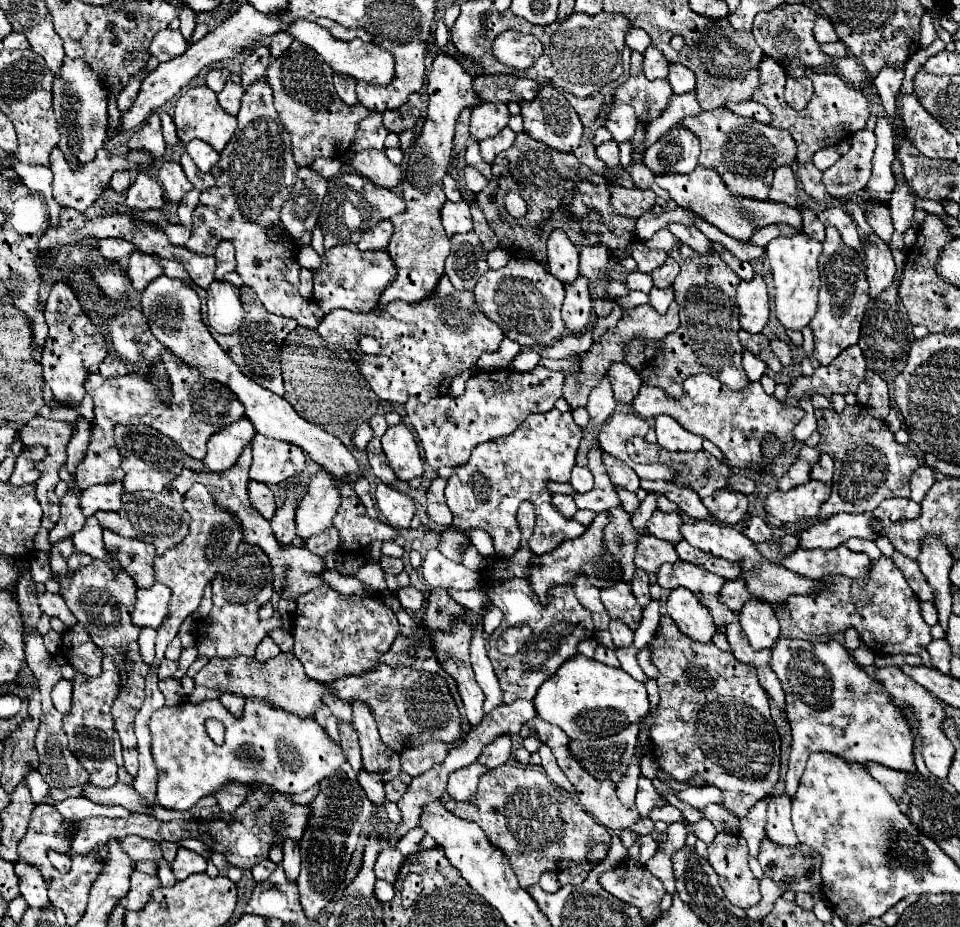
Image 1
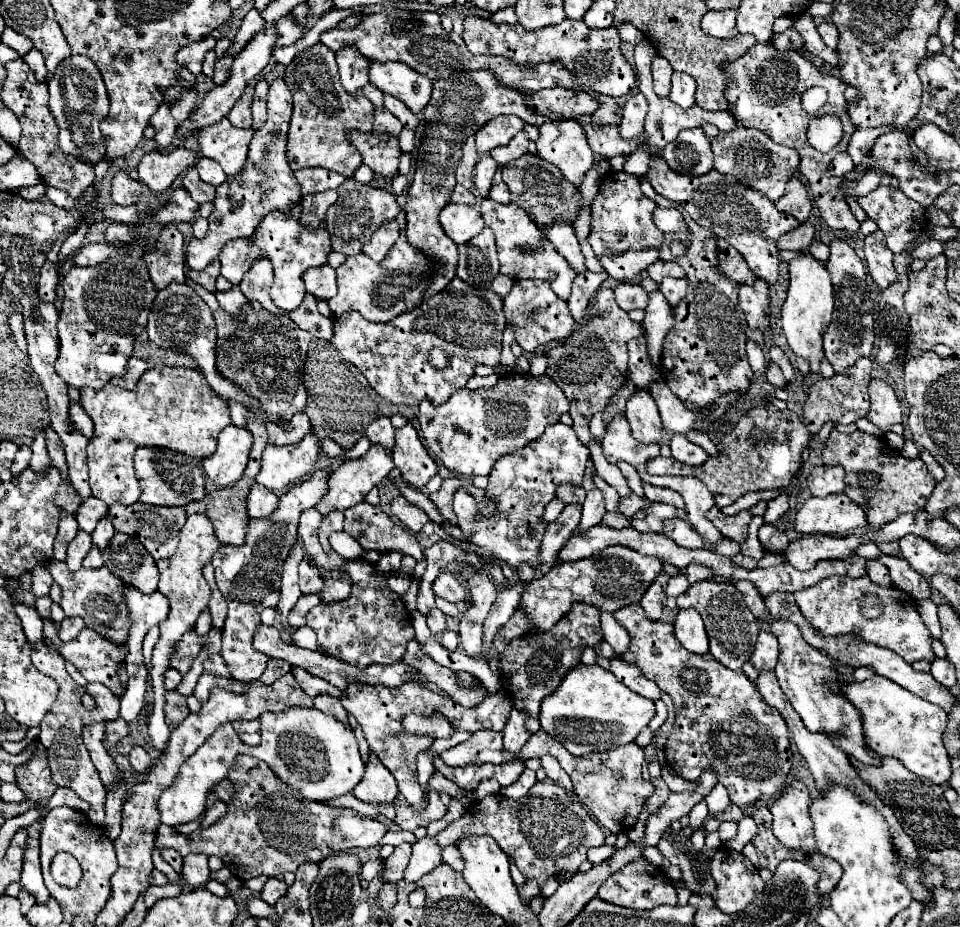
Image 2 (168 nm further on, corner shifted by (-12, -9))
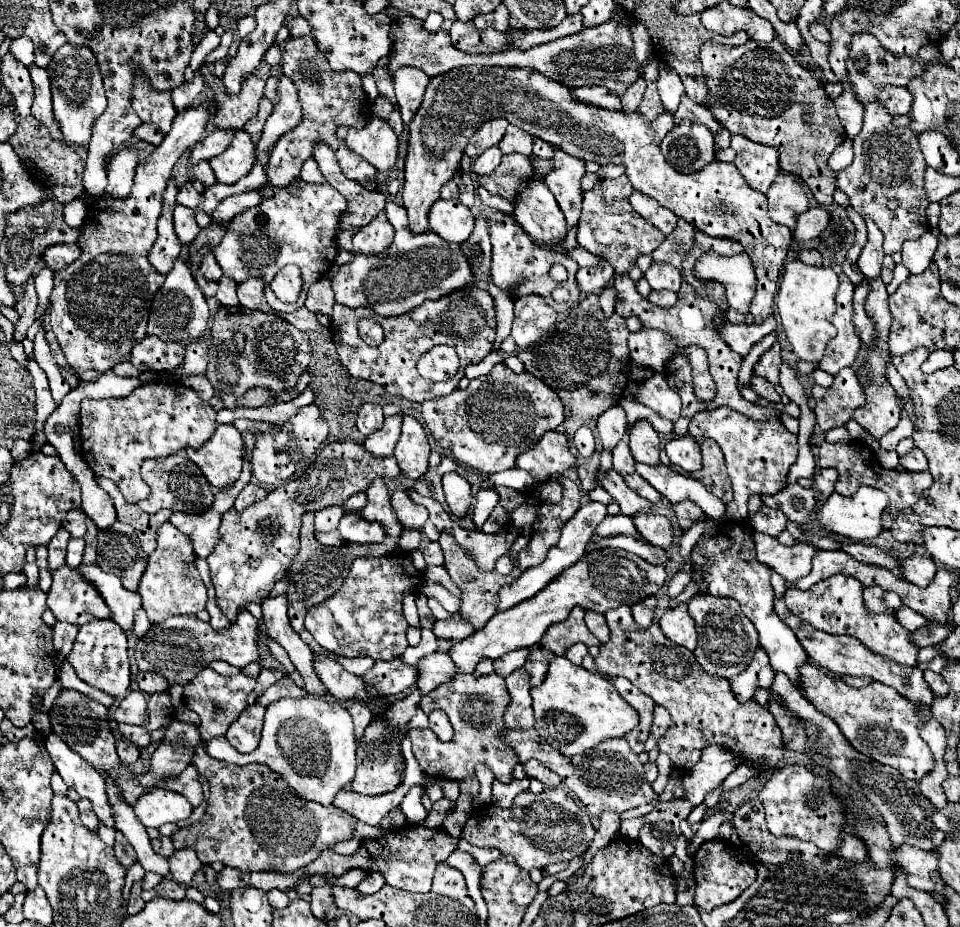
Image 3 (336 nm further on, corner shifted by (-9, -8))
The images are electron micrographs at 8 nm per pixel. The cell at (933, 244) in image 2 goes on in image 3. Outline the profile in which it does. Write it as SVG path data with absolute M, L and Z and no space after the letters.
M902 263L896 264L894 268L894 277L891 283L886 286L888 295L894 294L899 284L904 282L909 275L910 273L908 273L908 269Z

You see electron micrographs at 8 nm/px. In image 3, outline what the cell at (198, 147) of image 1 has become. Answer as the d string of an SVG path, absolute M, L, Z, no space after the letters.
M201 162L201 164L193 166L193 168L189 168L189 170L187 170L187 176L189 176L189 180L193 182L193 186L195 186L201 194L205 192L205 188L217 184L217 178L215 178L213 168L211 168L209 162Z

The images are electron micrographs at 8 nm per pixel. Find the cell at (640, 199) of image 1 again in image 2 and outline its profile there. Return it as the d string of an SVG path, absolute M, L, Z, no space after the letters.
M610 171L602 177L598 195L592 201L592 231L588 235L588 243L592 245L596 257L600 255L618 255L622 251L640 249L640 241L643 248L660 247L664 241L664 233L654 225L652 211L656 209L656 203L642 195L640 191L640 179L628 173Z

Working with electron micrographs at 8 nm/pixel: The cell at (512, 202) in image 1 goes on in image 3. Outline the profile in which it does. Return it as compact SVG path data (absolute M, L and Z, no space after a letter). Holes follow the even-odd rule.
M493 212L489 218L489 232L491 232L491 244L493 244L493 264L491 264L491 278L493 282L509 292L511 298L523 296L523 294L539 294L547 300L547 304L551 308L555 308L557 312L565 312L571 306L575 306L581 298L581 292L577 292L577 282L575 282L575 272L577 272L577 262L573 262L567 254L563 256L561 252L549 250L549 248L541 248L533 242L533 238L529 234L525 234L525 230L521 228L521 224L517 222L517 218L513 214L503 214L503 212ZM551 264L563 264L569 270L569 280L567 282L555 282L549 278L549 268ZM565 286L571 294L571 298L563 304L553 300L553 290Z

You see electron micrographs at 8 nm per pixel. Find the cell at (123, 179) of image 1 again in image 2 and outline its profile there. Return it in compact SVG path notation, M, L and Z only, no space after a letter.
M120 171L112 177L112 191L110 191L110 197L116 205L134 205L138 203L140 199L140 193L142 193L142 185L140 181L132 179L128 173Z

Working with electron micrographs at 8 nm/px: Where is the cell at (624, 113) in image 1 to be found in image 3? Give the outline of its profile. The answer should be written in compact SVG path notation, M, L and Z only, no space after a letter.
M639 78L637 82L633 82L633 86L629 86L629 90L625 92L625 96L621 98L625 114L637 112L639 104L641 104L641 98L643 98L643 92L645 92L645 80L643 78Z

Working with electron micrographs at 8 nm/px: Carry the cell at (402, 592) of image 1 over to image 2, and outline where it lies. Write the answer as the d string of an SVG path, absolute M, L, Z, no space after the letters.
M434 609L434 611L426 617L426 621L428 621L428 627L430 627L430 631L432 631L434 635L444 633L444 629L446 629L446 617L444 617L444 613L442 613L440 609Z

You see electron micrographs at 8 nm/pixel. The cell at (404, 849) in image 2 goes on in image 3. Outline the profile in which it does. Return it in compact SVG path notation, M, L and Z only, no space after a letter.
M371 872L367 874L367 878L357 886L357 890L361 894L375 894L377 890L381 890L381 886L385 884L385 876L381 872Z

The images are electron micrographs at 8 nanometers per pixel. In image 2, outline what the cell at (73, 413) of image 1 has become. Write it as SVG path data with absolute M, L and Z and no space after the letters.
M48 427L46 431L46 444L47 451L50 456L50 461L52 461L52 465L54 467L58 467L60 471L62 471L62 475L64 475L64 471L68 471L68 465L66 465L65 459L65 451L64 446L57 435L57 433L52 429L52 427Z

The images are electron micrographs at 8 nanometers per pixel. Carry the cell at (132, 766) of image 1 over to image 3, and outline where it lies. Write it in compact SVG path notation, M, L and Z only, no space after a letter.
M121 740L119 744L117 744L117 754L119 754L119 758L121 758L121 762L123 764L133 764L133 762L137 762L139 760L139 748L135 746L135 744L129 744L129 742L125 742L125 740Z

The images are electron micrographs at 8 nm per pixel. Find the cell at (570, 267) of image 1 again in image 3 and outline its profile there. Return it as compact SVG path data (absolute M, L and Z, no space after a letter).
M535 174L535 178L529 180L529 186L519 192L515 216L533 240L549 248L561 246L567 236L565 216L539 174Z

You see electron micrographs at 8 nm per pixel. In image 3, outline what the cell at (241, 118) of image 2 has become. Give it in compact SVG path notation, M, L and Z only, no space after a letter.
M249 76L243 82L241 96L225 96L225 90L221 88L221 82L217 82L217 96L221 96L221 108L215 112L215 126L221 130L235 128L241 130L249 118L257 114L259 100L265 90L265 80L257 76Z

